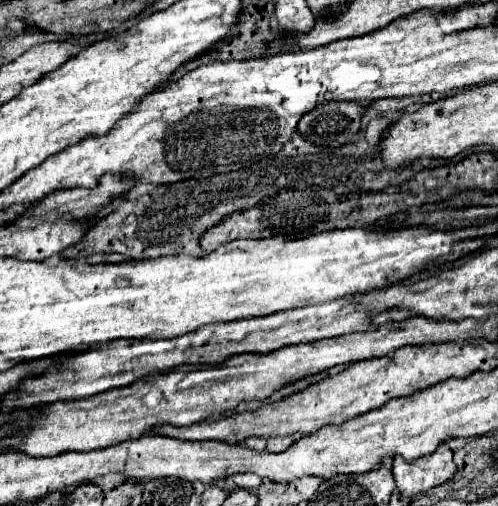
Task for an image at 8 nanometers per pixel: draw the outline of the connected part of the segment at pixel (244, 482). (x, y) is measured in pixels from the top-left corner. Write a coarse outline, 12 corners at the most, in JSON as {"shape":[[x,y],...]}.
{"shape":[[236,473],[232,479],[242,489],[258,489],[262,479],[254,473]]}

